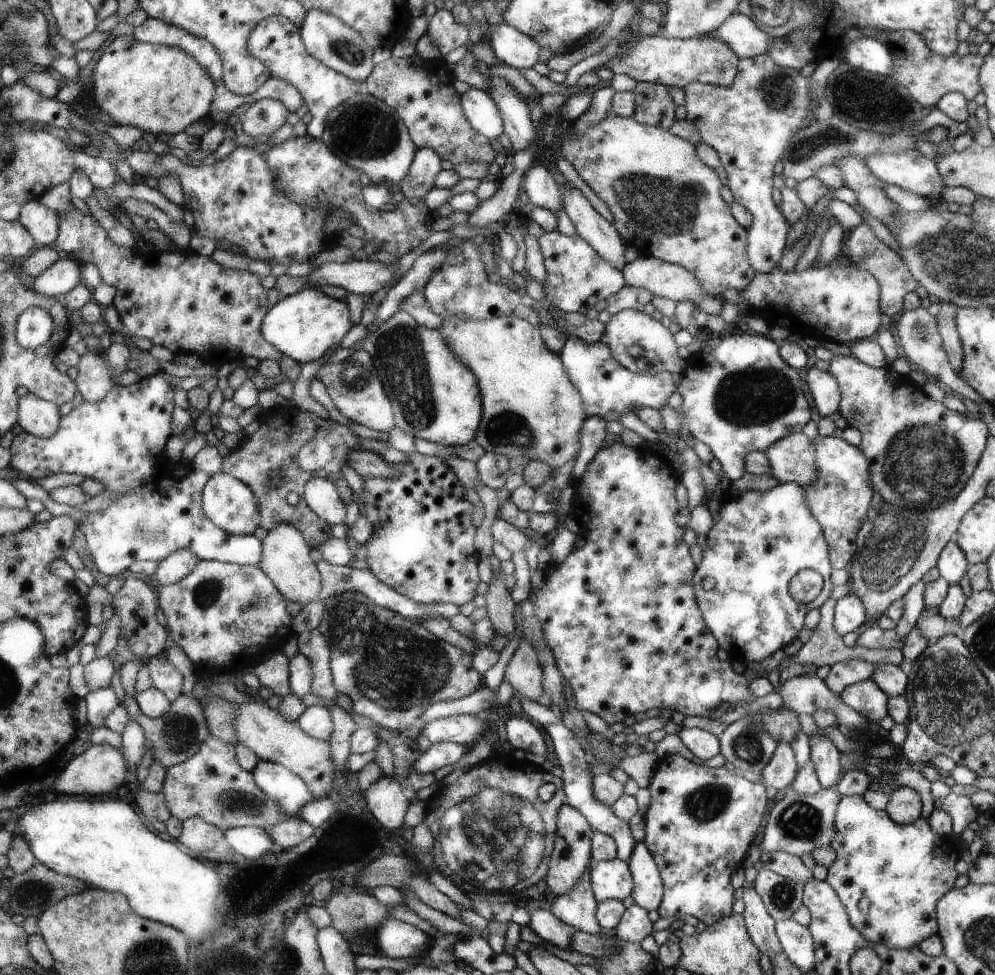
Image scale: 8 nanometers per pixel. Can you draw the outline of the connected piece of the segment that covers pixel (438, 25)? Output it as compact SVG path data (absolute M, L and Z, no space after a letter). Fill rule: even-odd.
M442 8L430 18L425 32L430 37L442 56L456 50L458 47L470 44L470 30L467 26L457 23L450 10Z

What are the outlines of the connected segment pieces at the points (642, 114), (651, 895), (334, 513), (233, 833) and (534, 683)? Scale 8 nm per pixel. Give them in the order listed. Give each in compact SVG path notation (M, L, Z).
M641 81L636 84L633 92L637 96L636 114L633 118L641 124L669 130L676 121L677 108L669 89L662 84Z
M637 842L627 864L634 880L634 890L630 896L635 905L649 912L658 911L664 900L665 886L653 854L643 842Z
M311 477L306 482L304 497L312 512L329 526L346 520L347 505L340 499L335 483L328 478Z
M259 827L228 828L224 830L224 844L230 847L233 854L238 854L247 860L257 860L270 852L275 846L270 836Z
M521 640L518 650L508 662L505 679L514 692L522 694L528 700L536 701L544 693L544 678L538 654L526 640Z

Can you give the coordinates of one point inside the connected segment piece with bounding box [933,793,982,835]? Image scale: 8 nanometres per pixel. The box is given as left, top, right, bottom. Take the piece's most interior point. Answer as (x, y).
(962, 811)

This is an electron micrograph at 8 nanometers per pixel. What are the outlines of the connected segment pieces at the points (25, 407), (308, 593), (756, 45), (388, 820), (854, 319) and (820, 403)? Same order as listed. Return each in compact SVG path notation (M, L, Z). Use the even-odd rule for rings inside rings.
M31 393L22 396L18 412L21 413L18 416L20 428L42 439L48 439L54 435L54 432L58 432L58 426L63 417L58 404L36 397Z
M292 524L276 525L262 540L264 555L257 568L268 574L270 581L284 594L287 600L300 602L303 606L316 601L320 592L320 574L316 570L314 560L310 558L310 546L303 534Z
M741 13L732 14L716 30L716 38L731 48L738 58L766 55L772 48L772 36L762 32L753 22Z
M393 777L378 778L363 797L372 817L386 830L402 828L410 803L402 786Z
M840 257L834 258L830 264L818 264L818 262L814 261L810 268L806 268L806 270L802 270L802 272L798 272L798 270L792 270L792 272L783 272L782 270L774 270L774 272L770 272L770 274L758 274L756 272L753 280L750 280L750 284L746 288L742 288L740 291L740 296L746 300L746 304L748 304L748 312L750 315L754 317L764 318L766 322L768 322L768 326L771 328L774 326L779 326L786 328L790 331L791 334L800 334L804 338L816 338L818 341L833 341L837 344L852 344L854 342L858 342L858 340L866 340L866 338L870 338L872 334L876 334L876 330L880 328L880 318L882 318L882 314L880 314L880 281L877 280L876 277L873 276L869 270L866 270L864 267L856 266L856 264L851 263L850 266L842 266L840 264Z
M810 368L806 374L806 384L810 388L811 400L820 417L837 417L842 394L836 380L820 368Z

